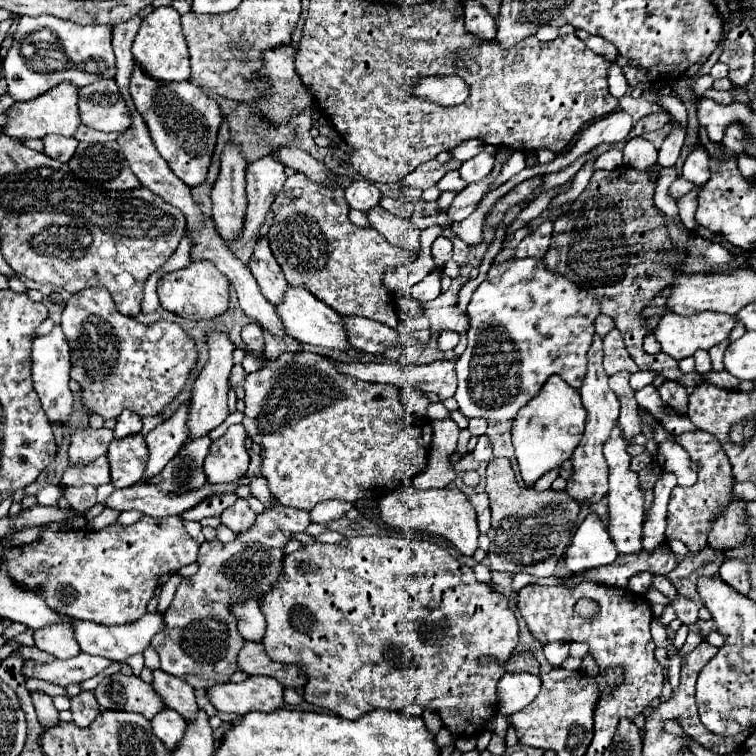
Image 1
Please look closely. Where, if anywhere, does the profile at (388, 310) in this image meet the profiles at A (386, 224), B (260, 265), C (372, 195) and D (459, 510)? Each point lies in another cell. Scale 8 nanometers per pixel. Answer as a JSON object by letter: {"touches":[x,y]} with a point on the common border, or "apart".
{"A":{"touches":[390,241]},"B":{"touches":[276,260]},"C":{"touches":[345,195]},"D":"apart"}

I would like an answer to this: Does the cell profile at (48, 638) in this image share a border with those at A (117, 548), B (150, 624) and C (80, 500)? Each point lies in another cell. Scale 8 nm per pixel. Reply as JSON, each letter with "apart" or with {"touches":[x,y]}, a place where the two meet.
{"A":{"touches":[67,616]},"B":{"touches":[75,636]},"C":"apart"}

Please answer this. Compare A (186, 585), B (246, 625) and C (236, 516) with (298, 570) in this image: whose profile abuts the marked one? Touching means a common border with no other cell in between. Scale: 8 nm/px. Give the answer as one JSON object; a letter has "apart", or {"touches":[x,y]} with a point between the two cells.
{"A":{"touches":[278,578]},"B":{"touches":[264,618]},"C":"apart"}

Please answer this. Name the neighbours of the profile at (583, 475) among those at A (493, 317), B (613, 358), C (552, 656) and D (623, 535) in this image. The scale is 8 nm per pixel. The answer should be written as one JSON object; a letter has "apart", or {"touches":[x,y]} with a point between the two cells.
{"A":{"touches":[586,362]},"B":{"touches":[602,358]},"C":"apart","D":{"touches":[605,458]}}

